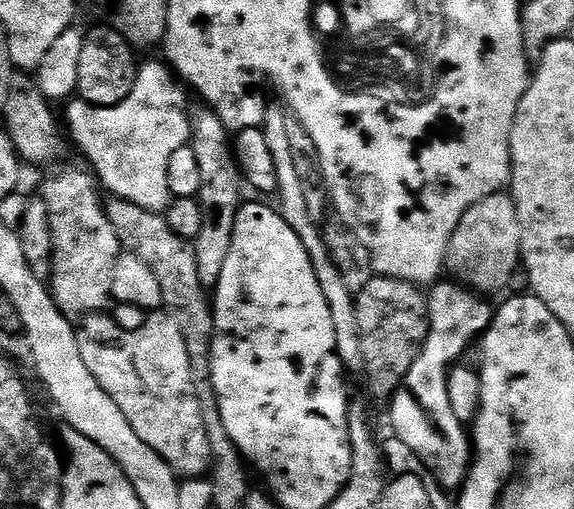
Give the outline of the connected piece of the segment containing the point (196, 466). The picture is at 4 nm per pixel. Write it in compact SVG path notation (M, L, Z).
M95 314L85 317L76 331L80 355L88 370L92 370L92 378L96 378L112 402L124 410L124 418L132 422L132 430L136 430L179 477L205 477L214 455L192 382L188 346L184 346L184 334L180 334L176 318L150 314L140 330L120 330L109 315Z

